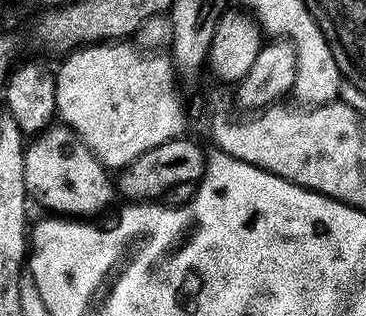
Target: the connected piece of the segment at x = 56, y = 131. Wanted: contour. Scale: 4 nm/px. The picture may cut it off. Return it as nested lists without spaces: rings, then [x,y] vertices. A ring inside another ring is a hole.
[[[63,124],[45,127],[27,139],[22,160],[22,177],[26,180],[26,192],[52,216],[67,216],[73,220],[92,220],[114,198],[114,178],[109,167],[104,166],[86,148],[86,144],[71,128]]]

